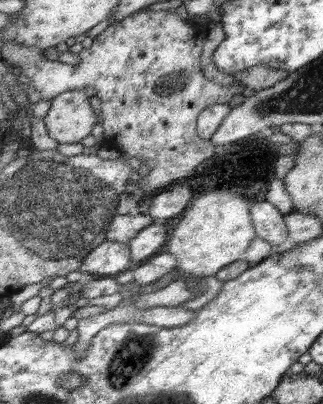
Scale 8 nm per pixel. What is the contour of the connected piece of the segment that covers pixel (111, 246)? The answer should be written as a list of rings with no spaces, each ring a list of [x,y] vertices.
[[[107,238],[85,258],[79,270],[84,276],[97,274],[104,277],[133,270],[136,265],[132,261],[128,245]]]

